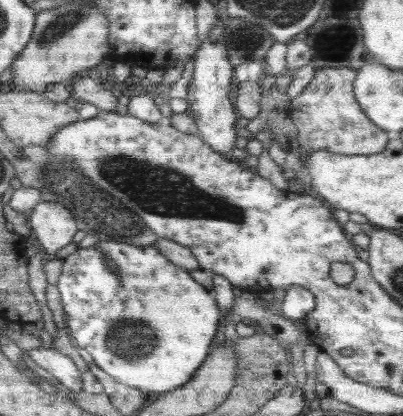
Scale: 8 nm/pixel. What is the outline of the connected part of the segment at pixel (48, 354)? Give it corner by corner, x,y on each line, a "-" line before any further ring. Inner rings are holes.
52,348
31,349
28,354
39,367
51,373
65,387
74,392
82,390
82,373
69,356

